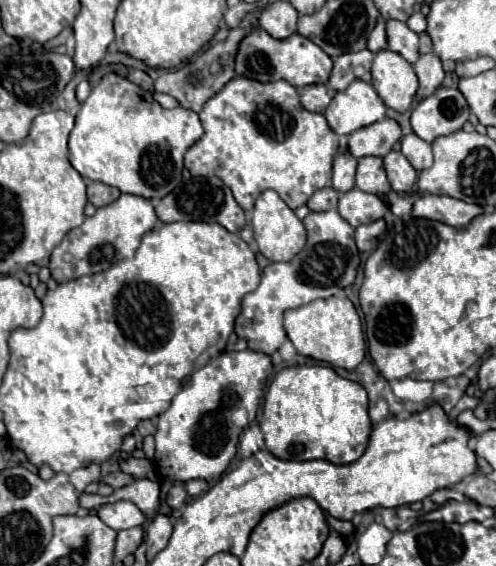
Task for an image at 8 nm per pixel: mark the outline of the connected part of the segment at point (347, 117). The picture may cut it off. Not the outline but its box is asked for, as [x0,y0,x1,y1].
[325,80,385,134]

